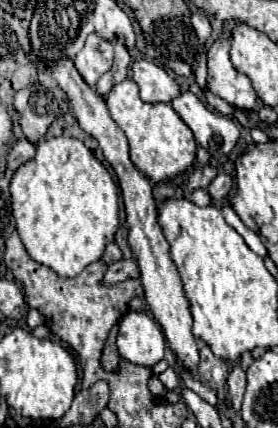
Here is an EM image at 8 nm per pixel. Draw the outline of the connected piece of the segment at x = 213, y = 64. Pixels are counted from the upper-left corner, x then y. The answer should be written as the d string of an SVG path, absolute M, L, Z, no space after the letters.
M217 39L207 51L207 89L225 99L235 109L251 111L257 103L249 79L235 71L229 61L229 39Z

